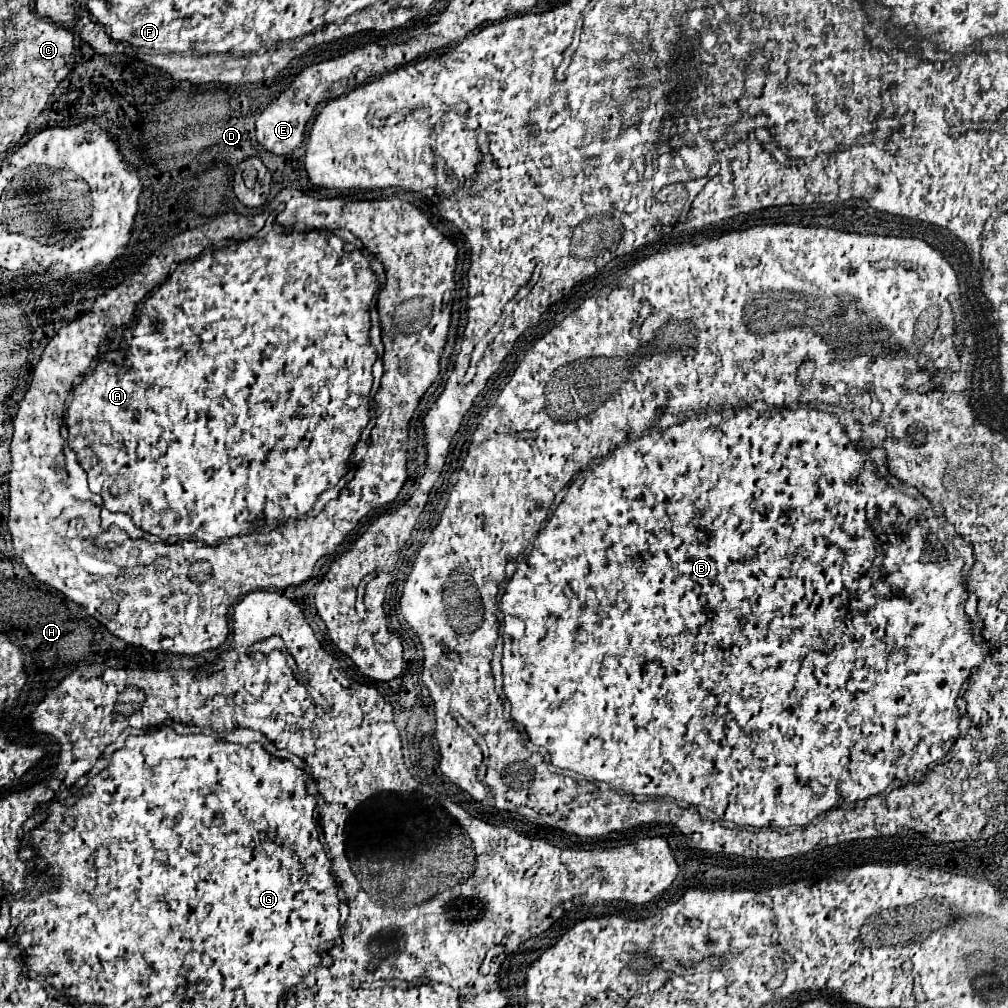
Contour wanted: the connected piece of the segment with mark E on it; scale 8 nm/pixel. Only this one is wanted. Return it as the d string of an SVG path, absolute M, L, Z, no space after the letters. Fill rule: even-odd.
M318 94L318 98L306 100L316 102L314 106L292 106L282 110L264 110L260 118L256 120L256 138L258 142L272 154L288 156L290 152L298 150L304 142L306 124L312 118L312 110L316 110L318 104L324 104L330 100L332 94Z

